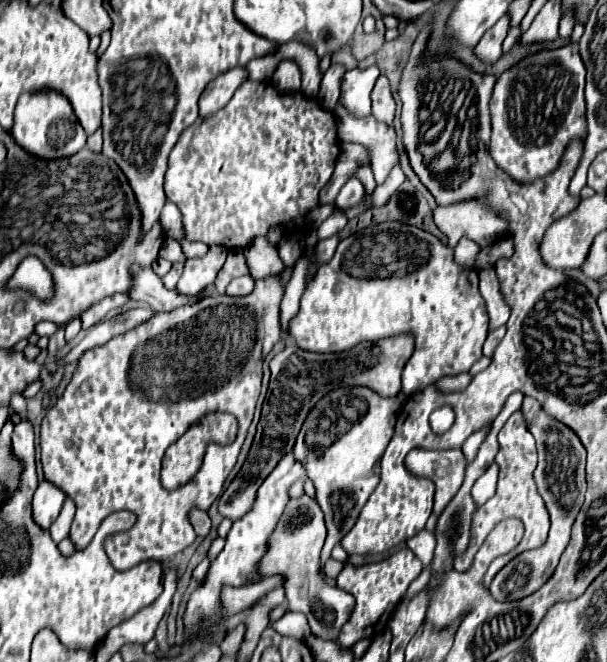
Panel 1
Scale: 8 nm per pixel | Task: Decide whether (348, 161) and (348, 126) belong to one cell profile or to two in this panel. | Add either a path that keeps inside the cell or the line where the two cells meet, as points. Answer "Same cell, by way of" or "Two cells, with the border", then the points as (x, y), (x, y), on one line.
Two cells, with the border (341, 143), (351, 142), (366, 145), (368, 147), (369, 155), (371, 158), (370, 165)

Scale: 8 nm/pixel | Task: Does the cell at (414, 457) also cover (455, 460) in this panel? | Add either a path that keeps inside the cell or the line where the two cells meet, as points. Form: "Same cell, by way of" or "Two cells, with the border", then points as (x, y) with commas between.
Same cell, by way of (451, 456)

